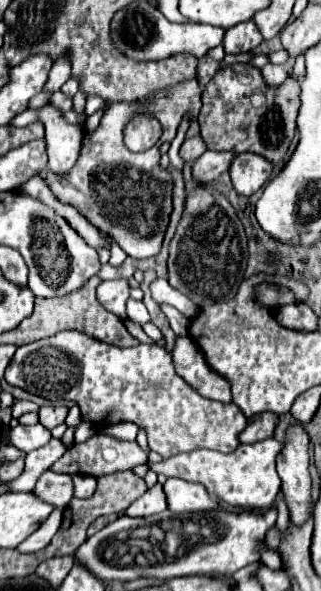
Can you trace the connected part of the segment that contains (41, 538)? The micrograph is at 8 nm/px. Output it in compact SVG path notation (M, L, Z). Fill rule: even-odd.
M54 509L54 511L50 513L48 521L46 521L44 525L40 525L26 541L22 541L22 543L18 545L18 551L20 551L20 553L34 553L34 551L44 549L44 547L50 543L50 539L54 537L54 533L58 531L60 521L62 521L62 509Z

